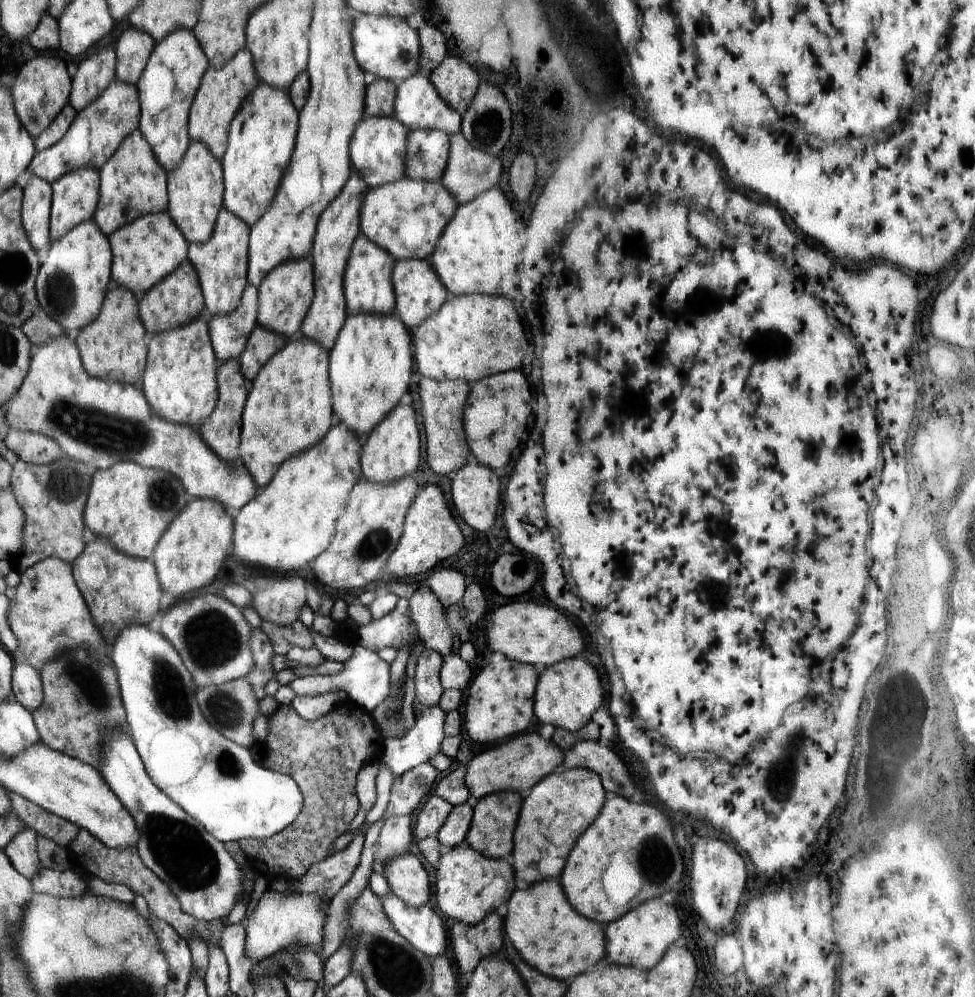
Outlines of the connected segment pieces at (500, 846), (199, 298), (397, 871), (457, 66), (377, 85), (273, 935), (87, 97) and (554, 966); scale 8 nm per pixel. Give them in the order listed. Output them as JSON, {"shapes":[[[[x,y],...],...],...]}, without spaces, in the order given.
{"shapes":[[[[498,791],[481,798],[473,808],[472,822],[465,841],[482,856],[510,860],[514,846],[513,834],[522,803],[523,798],[516,791]]],[[[188,258],[177,266],[164,280],[154,285],[146,294],[138,298],[139,313],[150,335],[170,332],[187,325],[205,312],[205,300],[194,265]]],[[[409,850],[383,866],[383,876],[392,892],[408,906],[419,907],[430,898],[430,880],[422,862]]],[[[449,55],[428,78],[440,98],[460,116],[468,110],[480,82],[478,74],[465,60]]],[[[377,78],[367,85],[365,115],[375,117],[394,116],[397,85],[391,80]]],[[[268,888],[259,899],[254,914],[250,918],[246,918],[244,922],[247,934],[245,940],[247,955],[257,964],[285,946],[292,943],[306,943],[319,956],[322,931],[326,921],[326,907],[321,895],[299,893],[281,895]]],[[[104,48],[84,58],[74,67],[76,80],[71,92],[71,105],[76,111],[86,108],[115,80],[117,56],[115,50]]],[[[546,879],[524,890],[515,889],[503,915],[505,935],[520,952],[523,961],[538,972],[563,981],[600,962],[604,958],[605,940],[602,926],[592,920],[584,920],[566,898],[561,883]]]]}

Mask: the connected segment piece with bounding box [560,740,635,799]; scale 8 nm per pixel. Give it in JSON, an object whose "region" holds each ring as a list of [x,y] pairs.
{"region":[[[583,740],[576,742],[570,750],[563,753],[563,761],[560,765],[569,769],[582,767],[583,769],[593,770],[598,774],[603,789],[610,796],[618,795],[630,799],[635,793],[634,781],[632,781],[624,762],[612,751],[610,746],[601,745],[598,741]]]}

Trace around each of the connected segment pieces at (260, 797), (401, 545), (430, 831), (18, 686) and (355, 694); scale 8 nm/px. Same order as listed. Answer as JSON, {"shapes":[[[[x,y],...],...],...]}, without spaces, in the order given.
{"shapes":[[[[129,625],[121,630],[121,633],[112,642],[112,646],[114,652],[112,652],[110,658],[116,667],[119,678],[120,694],[126,711],[128,732],[131,733],[135,747],[138,749],[139,755],[146,765],[149,777],[164,794],[167,794],[176,804],[178,804],[178,806],[180,806],[180,808],[184,809],[184,812],[187,812],[194,820],[197,820],[221,843],[232,842],[232,840],[236,842],[236,840],[241,841],[242,839],[265,840],[265,838],[274,836],[276,833],[283,831],[284,828],[293,823],[293,820],[296,820],[304,803],[302,793],[294,782],[294,779],[291,776],[274,772],[269,768],[264,768],[262,765],[259,765],[252,759],[250,750],[228,740],[228,738],[222,736],[218,730],[212,728],[211,724],[207,723],[207,720],[202,716],[202,711],[200,710],[195,697],[197,686],[192,680],[192,675],[184,666],[184,663],[182,662],[180,655],[176,652],[176,649],[173,647],[173,644],[170,644],[164,635],[153,632],[146,625]]],[[[424,486],[418,490],[406,513],[400,540],[386,561],[386,568],[396,580],[412,578],[416,574],[434,571],[439,563],[446,561],[452,554],[458,554],[462,546],[462,532],[446,505],[442,492],[436,486]]],[[[430,794],[422,804],[413,823],[413,837],[419,841],[426,837],[436,837],[453,806],[438,795]]],[[[18,663],[12,675],[12,697],[34,714],[42,704],[43,682],[37,668],[26,663]]],[[[354,645],[353,655],[344,663],[344,669],[339,674],[327,676],[304,676],[294,679],[290,688],[297,695],[316,696],[322,693],[337,693],[342,690],[349,698],[371,713],[390,695],[389,664],[378,658],[377,653],[370,649]]]]}

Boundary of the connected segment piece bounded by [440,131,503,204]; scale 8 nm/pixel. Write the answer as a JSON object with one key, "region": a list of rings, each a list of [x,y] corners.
{"region":[[[460,131],[450,135],[449,141],[448,164],[440,181],[444,188],[447,188],[448,192],[456,199],[456,202],[460,202],[460,204],[470,202],[472,198],[476,198],[480,193],[498,185],[503,169],[498,158],[472,148],[472,145],[468,144]]]}

